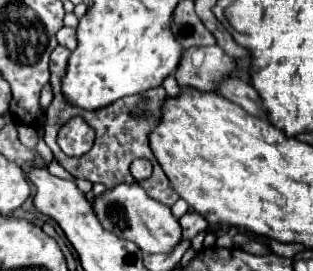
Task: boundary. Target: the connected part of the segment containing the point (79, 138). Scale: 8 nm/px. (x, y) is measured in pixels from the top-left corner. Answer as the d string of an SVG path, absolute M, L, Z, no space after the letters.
M82 116L70 118L60 130L58 130L58 146L66 156L82 156L94 146L94 130L82 120Z

